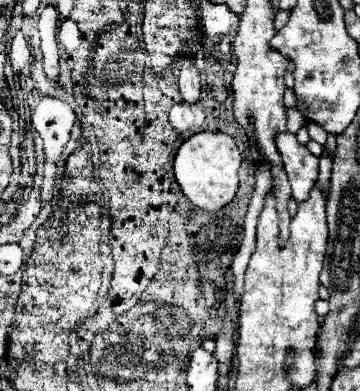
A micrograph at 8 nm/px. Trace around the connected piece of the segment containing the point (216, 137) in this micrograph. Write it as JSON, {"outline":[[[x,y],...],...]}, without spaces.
{"outline":[[[201,131],[191,135],[177,151],[175,157],[175,179],[185,197],[203,211],[219,211],[233,201],[239,189],[239,167],[241,153],[231,135],[221,131]]]}

